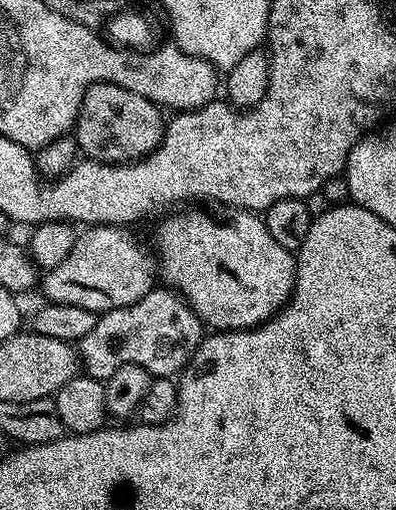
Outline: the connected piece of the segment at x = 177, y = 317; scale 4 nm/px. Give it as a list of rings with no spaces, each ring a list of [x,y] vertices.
[[[155,287],[131,307],[100,314],[95,327],[79,343],[79,361],[88,376],[98,379],[109,378],[124,364],[137,364],[152,378],[176,378],[192,359],[202,336],[203,322],[189,302],[172,288]]]

